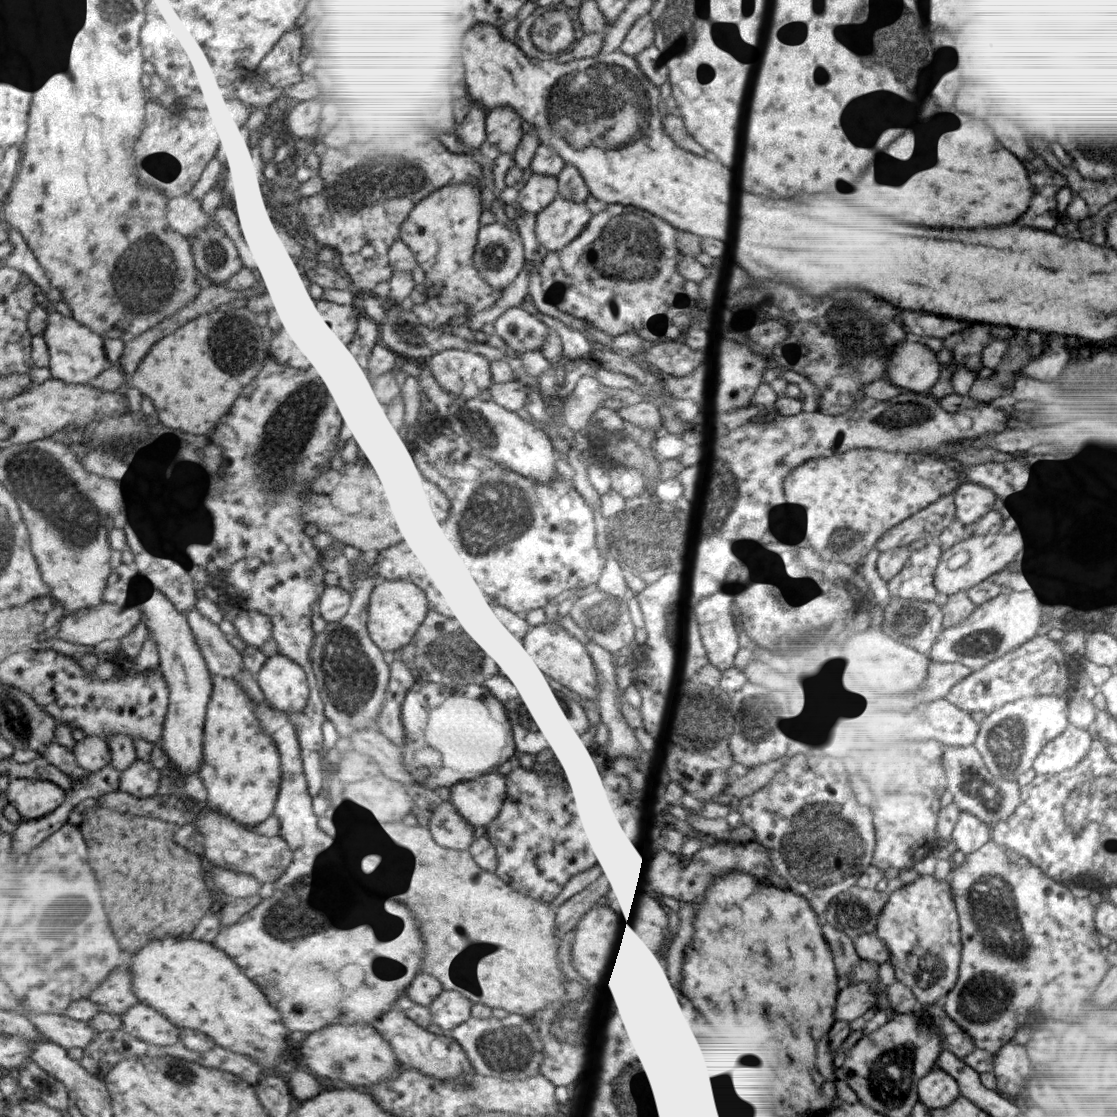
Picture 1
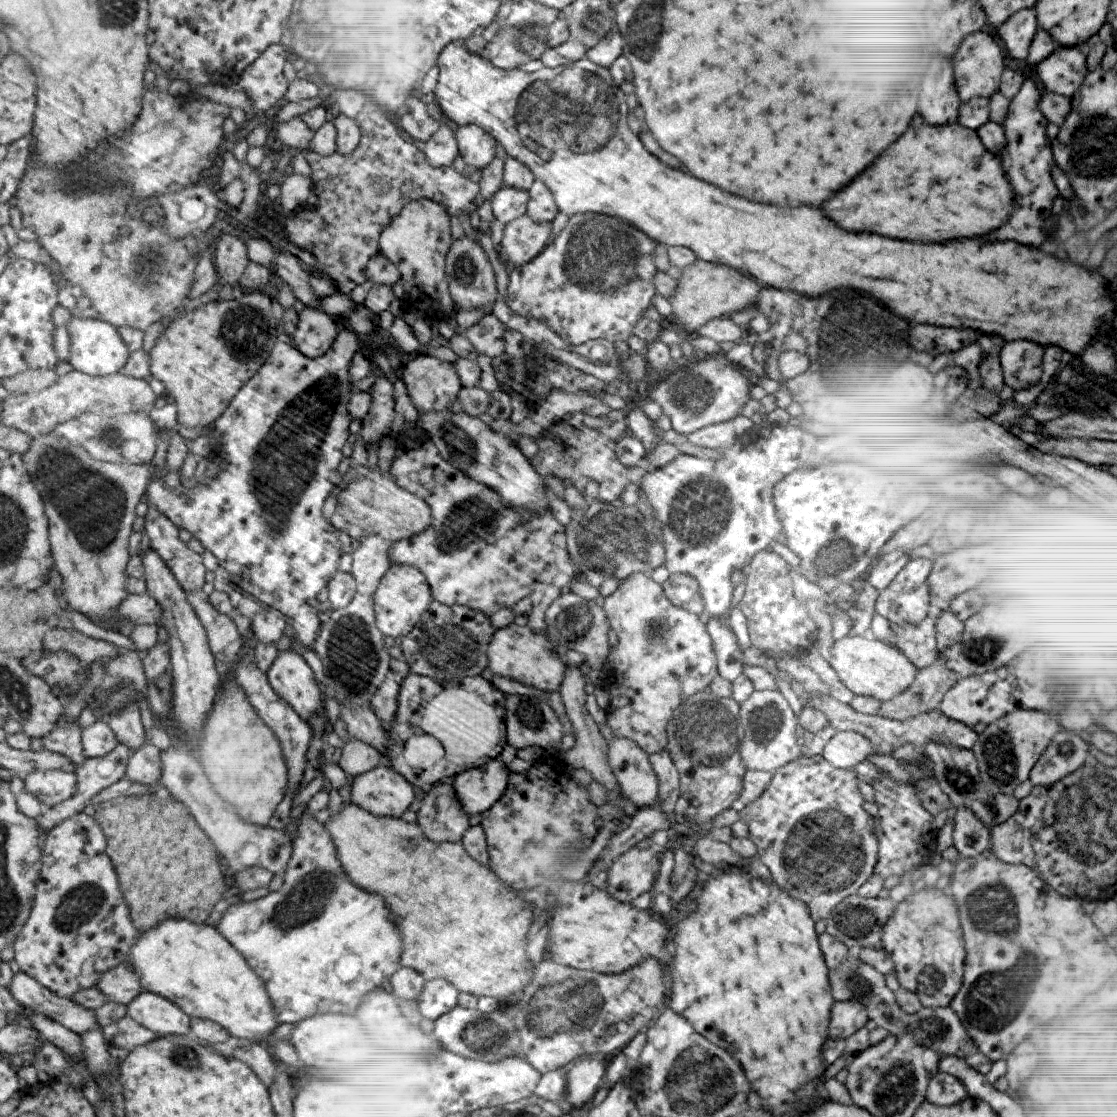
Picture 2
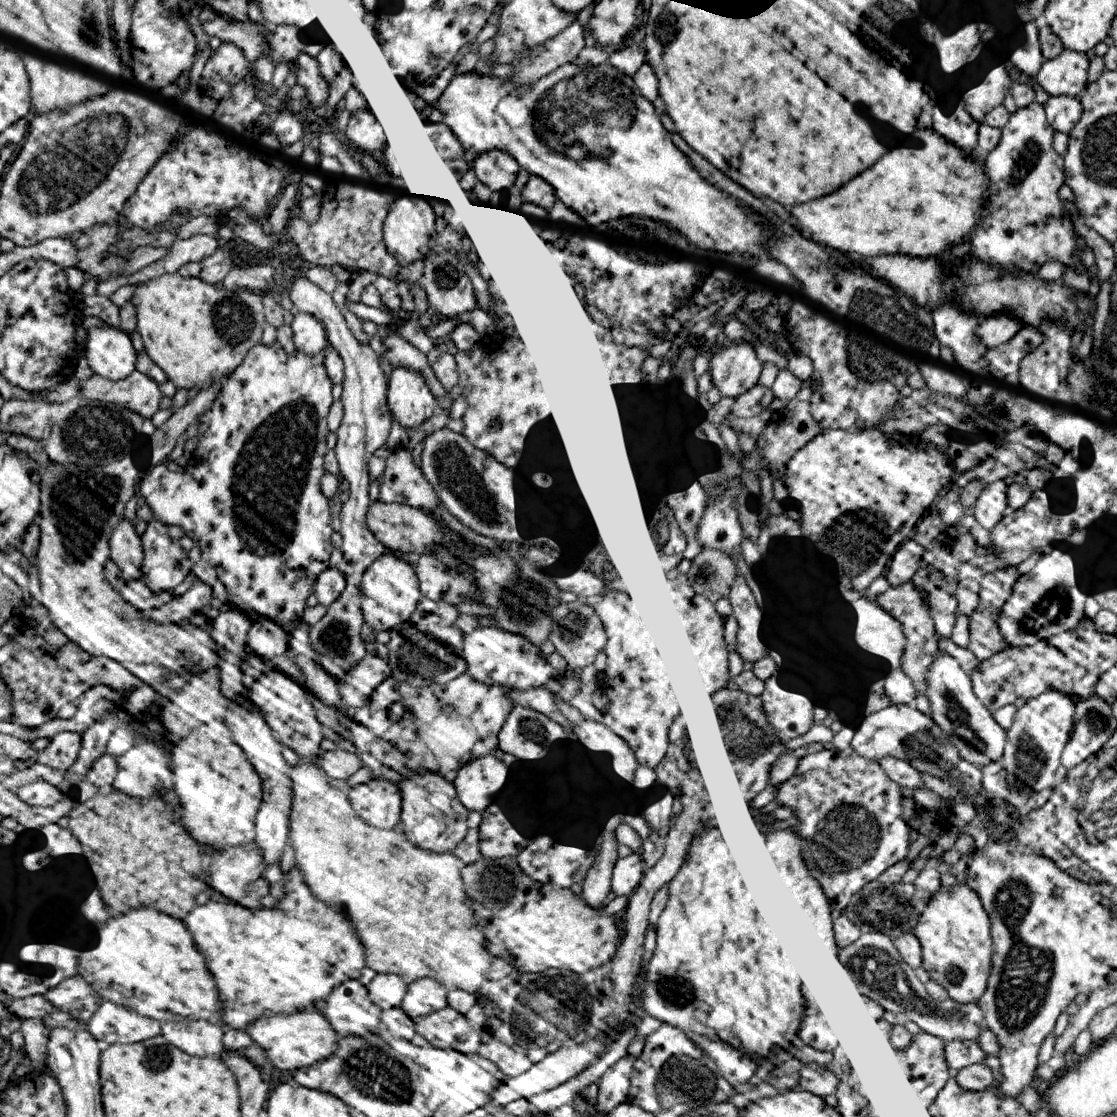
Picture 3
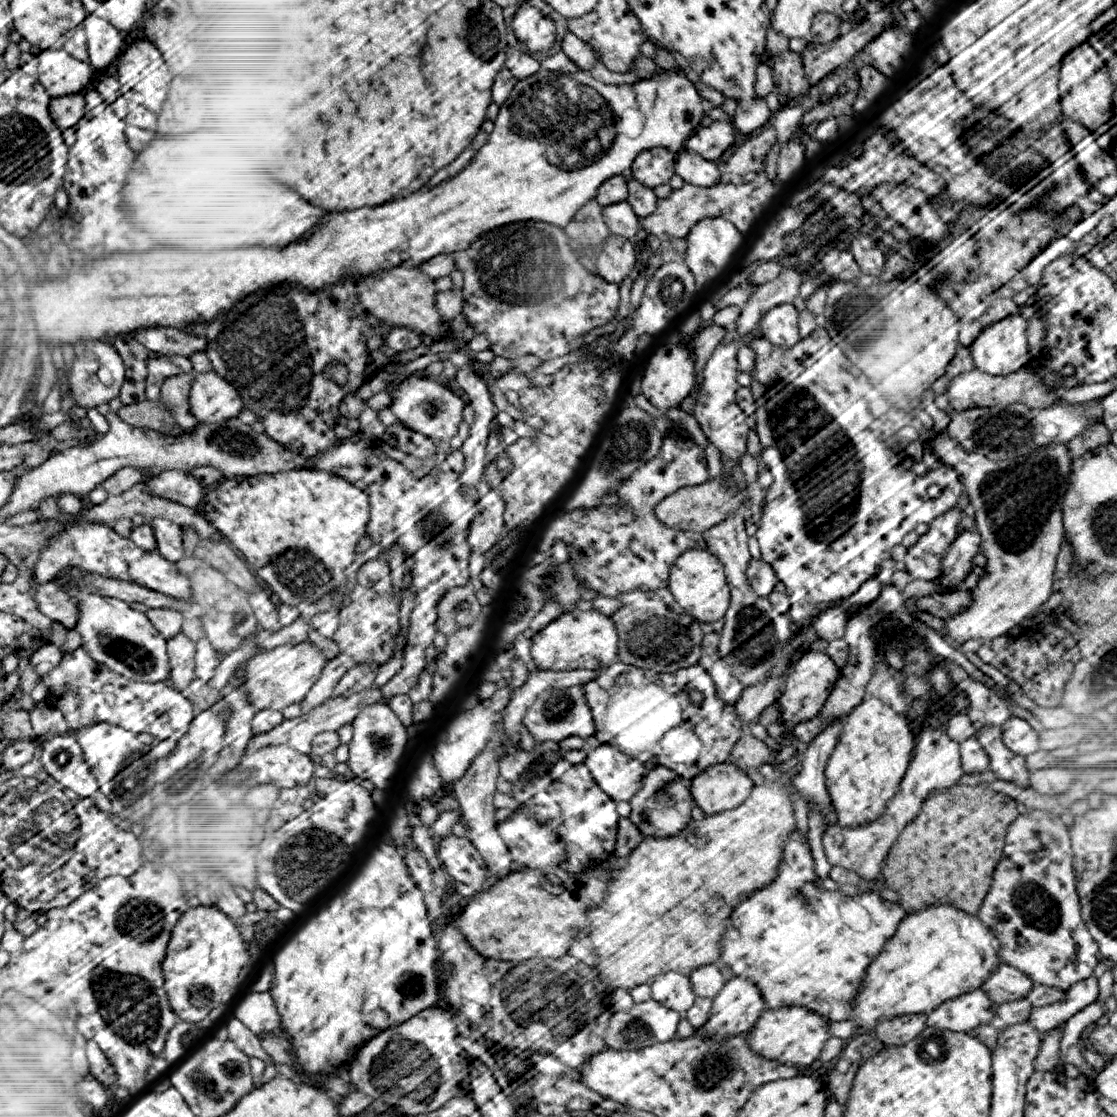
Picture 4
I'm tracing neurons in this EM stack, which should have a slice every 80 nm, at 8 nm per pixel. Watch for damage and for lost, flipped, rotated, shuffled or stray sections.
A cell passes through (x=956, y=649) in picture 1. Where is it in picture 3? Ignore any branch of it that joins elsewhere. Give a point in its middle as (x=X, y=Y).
(x=1050, y=599)

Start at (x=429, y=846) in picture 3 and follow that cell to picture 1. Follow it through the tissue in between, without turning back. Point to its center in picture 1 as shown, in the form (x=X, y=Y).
(x=450, y=831)

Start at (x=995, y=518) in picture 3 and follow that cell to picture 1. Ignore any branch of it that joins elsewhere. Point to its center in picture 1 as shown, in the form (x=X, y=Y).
(x=973, y=502)

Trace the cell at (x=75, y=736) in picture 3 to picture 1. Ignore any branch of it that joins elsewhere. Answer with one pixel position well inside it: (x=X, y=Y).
(x=94, y=753)

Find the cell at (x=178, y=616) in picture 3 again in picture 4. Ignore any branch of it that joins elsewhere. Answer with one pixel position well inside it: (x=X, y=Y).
(x=942, y=606)

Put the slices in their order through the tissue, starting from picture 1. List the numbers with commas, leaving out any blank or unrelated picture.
1, 2, 4, 3

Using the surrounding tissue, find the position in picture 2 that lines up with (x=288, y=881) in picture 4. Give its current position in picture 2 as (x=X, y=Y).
(x=850, y=865)

